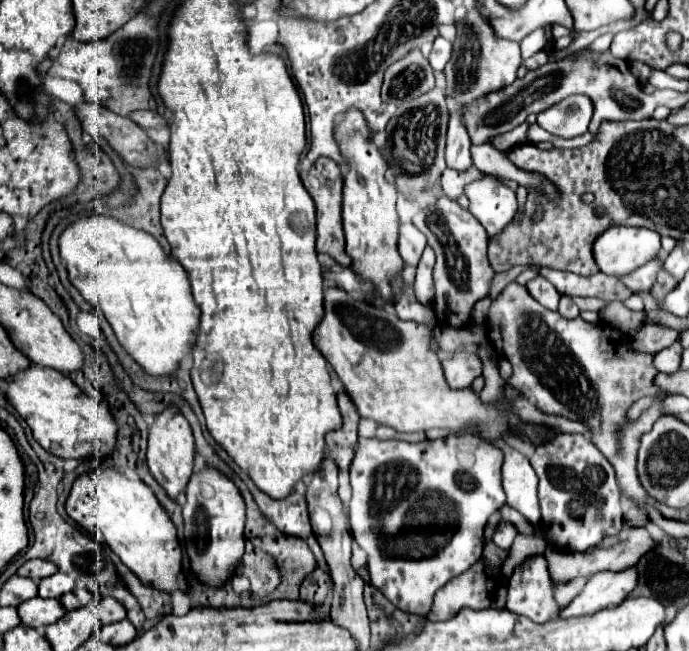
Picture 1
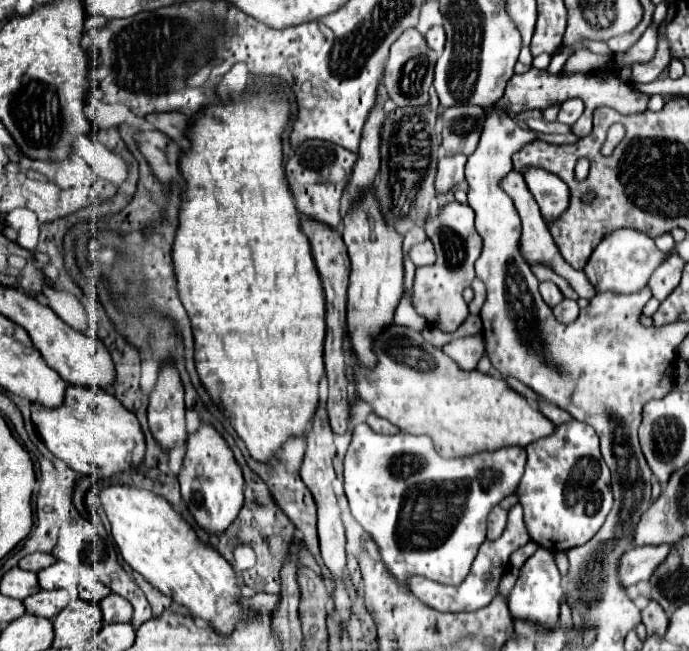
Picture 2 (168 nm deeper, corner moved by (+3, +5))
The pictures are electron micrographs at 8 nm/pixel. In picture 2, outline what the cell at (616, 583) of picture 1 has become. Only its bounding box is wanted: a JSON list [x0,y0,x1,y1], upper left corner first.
[617,545,669,587]

